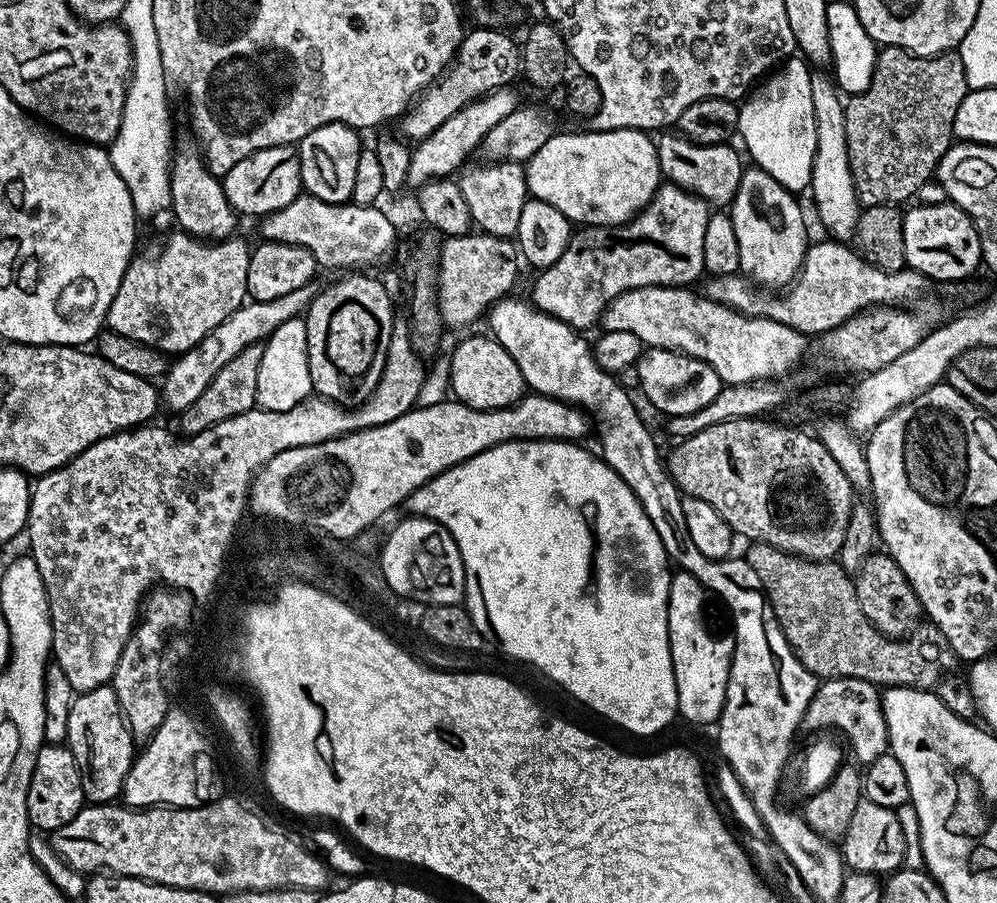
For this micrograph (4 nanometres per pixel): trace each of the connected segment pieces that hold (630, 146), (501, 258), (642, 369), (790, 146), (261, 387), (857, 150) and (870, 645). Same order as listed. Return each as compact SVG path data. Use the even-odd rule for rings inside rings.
M639 128L554 134L526 162L529 197L560 210L576 226L627 224L652 201L662 183L653 137Z
M487 234L449 236L440 246L438 299L445 325L460 328L485 315L498 300L503 300L516 284L518 248L511 239Z
M648 348L635 365L634 373L640 379L644 396L665 417L678 414L694 414L702 406L718 398L722 383L715 370L705 360L674 352L670 349Z
M789 58L783 61L759 87L739 105L738 136L739 139L744 139L745 149L743 148L743 151L745 153L748 151L749 154L752 155L751 163L755 165L755 167L761 168L766 174L770 174L771 178L774 178L774 181L780 183L785 190L793 194L800 194L803 188L805 191L812 182L812 167L814 166L814 154L816 153L814 98L810 94L810 82L812 81L813 75L813 69L809 67L803 59Z
M299 316L282 322L274 334L265 340L261 365L258 366L255 400L257 407L285 413L291 407L298 406L299 402L307 400L312 393L306 324L303 317Z
M881 47L876 53L876 65L874 74L870 80L870 86L864 92L855 93L844 105L844 117L846 118L846 146L850 154L850 166L852 177L856 183L856 198L864 206L878 206L879 204L903 205L903 200L912 200L917 190L922 185L933 179L934 173L939 166L940 159L954 144L952 127L954 126L955 114L958 113L958 106L969 92L966 70L962 66L962 58L955 52L942 52L939 56L915 56L905 48Z
M759 542L749 548L748 565L762 582L786 642L802 666L821 681L853 676L888 688L932 690L957 667L950 642L931 622L921 623L907 638L889 640L883 636L862 614L853 577L836 560L804 560Z

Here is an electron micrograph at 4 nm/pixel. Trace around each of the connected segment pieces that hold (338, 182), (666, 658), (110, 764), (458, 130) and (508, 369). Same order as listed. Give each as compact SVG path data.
M327 124L310 130L298 145L300 153L300 183L303 191L317 196L322 202L346 204L352 199L354 170L358 170L358 158L362 151L361 133L345 124Z
M515 440L514 442L499 444L493 448L487 448L486 450L482 450L482 454L474 454L474 458L464 460L460 464L455 464L454 467L448 468L442 474L438 474L432 477L431 480L427 480L422 487L408 495L406 507L412 511L409 513L411 513L413 517L438 522L454 538L454 542L460 551L462 566L464 567L463 603L468 609L474 626L478 626L481 637L483 637L485 641L496 639L497 642L500 643L501 650L504 651L506 655L513 656L514 659L521 660L522 663L529 664L530 667L537 668L540 672L545 672L554 683L561 684L578 703L585 704L588 708L593 708L598 715L605 716L610 723L617 724L618 727L625 728L626 731L633 732L636 736L652 736L655 732L662 731L672 719L677 719L678 716L674 666L672 665L670 638L668 637L668 599L670 598L670 582L672 581L673 569L670 567L666 550L662 546L662 538L658 538L658 530L654 530L654 522L650 522L650 518L646 518L646 510L642 510L638 498L634 498L630 486L626 486L626 482L622 482L622 478L618 478L618 474L614 474L614 470L610 470L608 463L597 455L595 451L592 451L593 453L587 452L586 449L580 447L584 446L567 440Z
M110 686L81 692L70 706L67 748L78 762L84 799L88 804L111 804L121 799L123 784L138 755L131 730Z
M512 86L499 88L486 96L481 96L479 100L474 100L462 110L458 110L458 114L454 114L454 118L446 118L446 122L442 122L442 126L438 126L438 130L434 130L434 134L419 141L411 149L407 183L412 186L413 184L423 186L433 178L451 177L452 171L472 151L475 153L479 149L486 134L490 134L490 130L494 130L494 126L498 126L498 122L502 122L502 118L506 118L506 114L514 114L514 110L521 107L522 100L514 89L515 87Z
M491 335L468 336L450 352L451 395L460 403L478 410L498 410L516 404L526 394L518 362Z

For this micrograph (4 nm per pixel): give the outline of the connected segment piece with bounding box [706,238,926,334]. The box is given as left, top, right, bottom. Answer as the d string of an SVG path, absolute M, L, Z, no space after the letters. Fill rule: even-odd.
M824 238L821 244L815 244L807 249L804 264L790 287L779 294L772 294L769 300L764 300L764 292L740 274L712 276L706 296L747 316L765 315L774 322L789 324L805 334L828 332L867 308L902 308L915 305L921 299L920 291L926 285L926 277L922 273L913 272L907 266L897 272L886 272L869 264L855 251L852 253L847 243L831 238Z

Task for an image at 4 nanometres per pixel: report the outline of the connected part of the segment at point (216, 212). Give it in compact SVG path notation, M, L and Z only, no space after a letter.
M177 147L172 158L171 215L176 215L176 220L180 223L177 225L197 240L219 242L229 239L235 233L232 231L236 228L238 213L226 198L223 183L208 171L201 149L191 147Z

